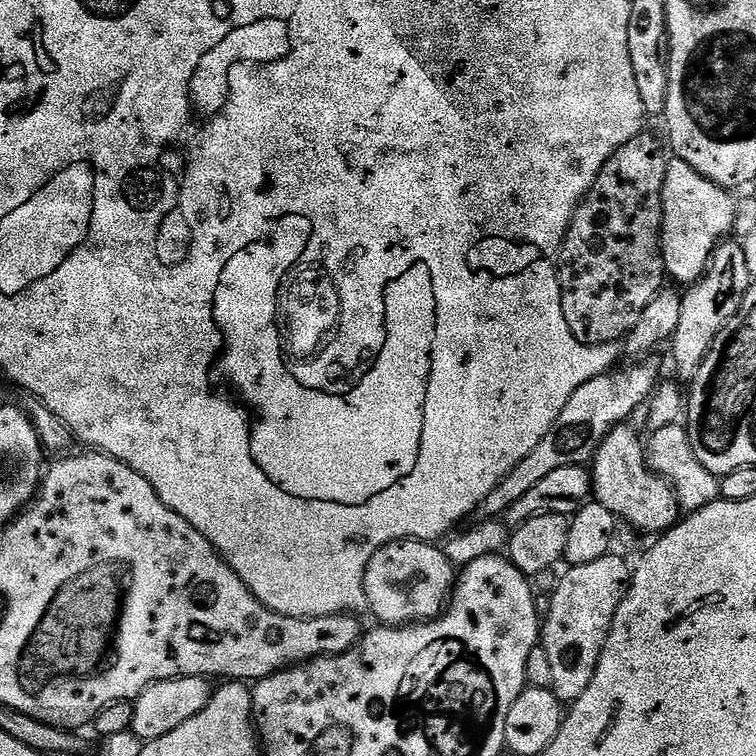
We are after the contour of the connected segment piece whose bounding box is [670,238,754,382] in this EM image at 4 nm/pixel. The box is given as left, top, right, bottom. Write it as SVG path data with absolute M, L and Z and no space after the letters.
M732 238L725 239L712 252L704 277L691 285L682 296L682 318L678 318L678 330L674 330L670 341L672 360L676 363L676 372L681 376L681 381L690 382L696 377L710 346L714 346L714 338L718 338L730 318L738 314L753 282L742 244L732 241Z

